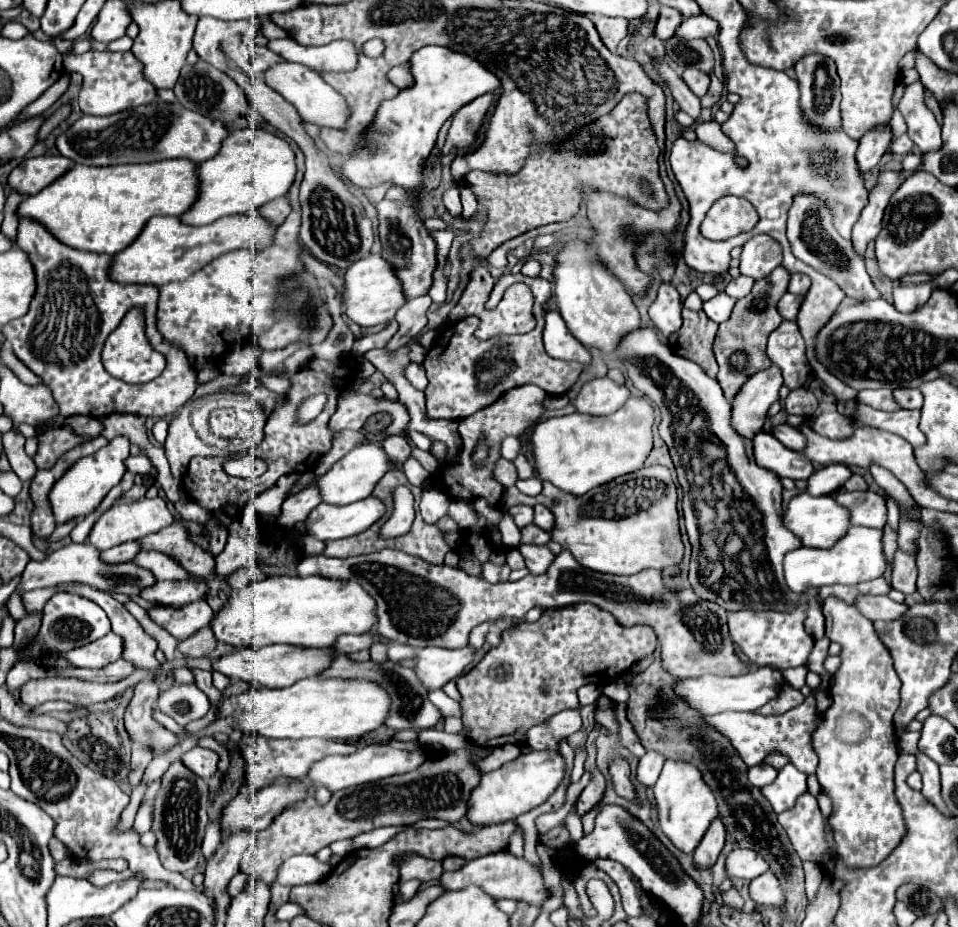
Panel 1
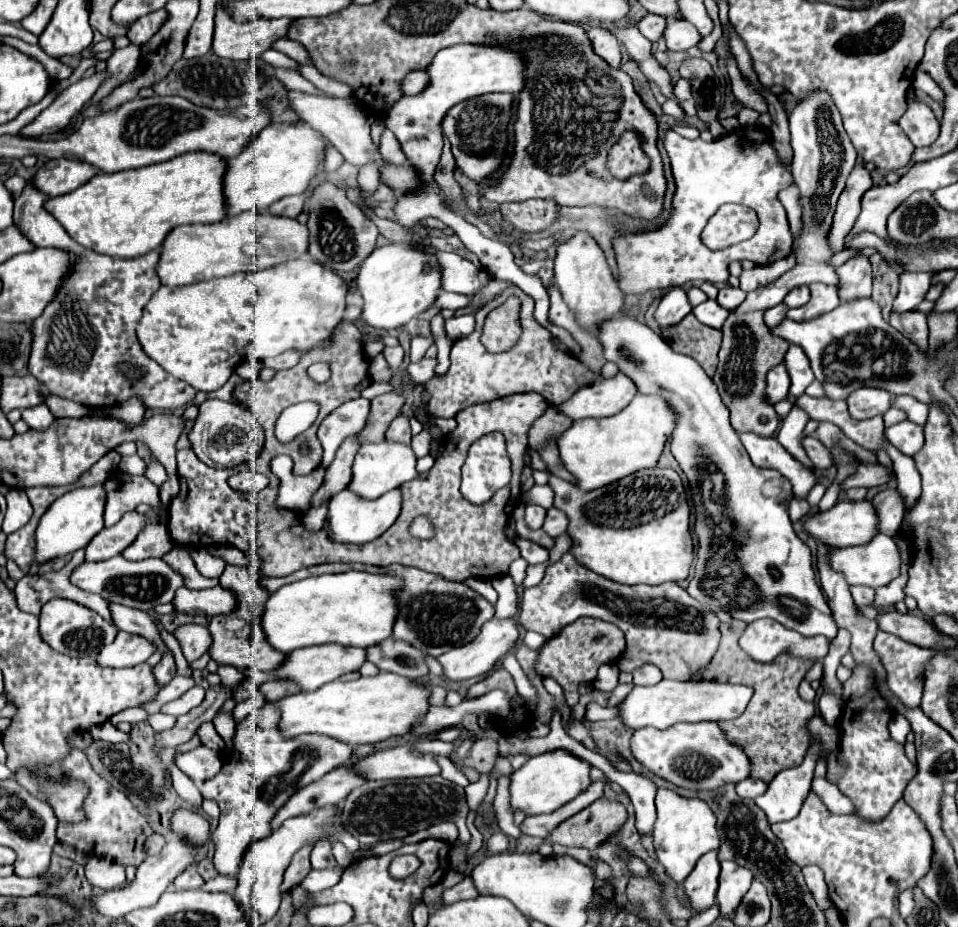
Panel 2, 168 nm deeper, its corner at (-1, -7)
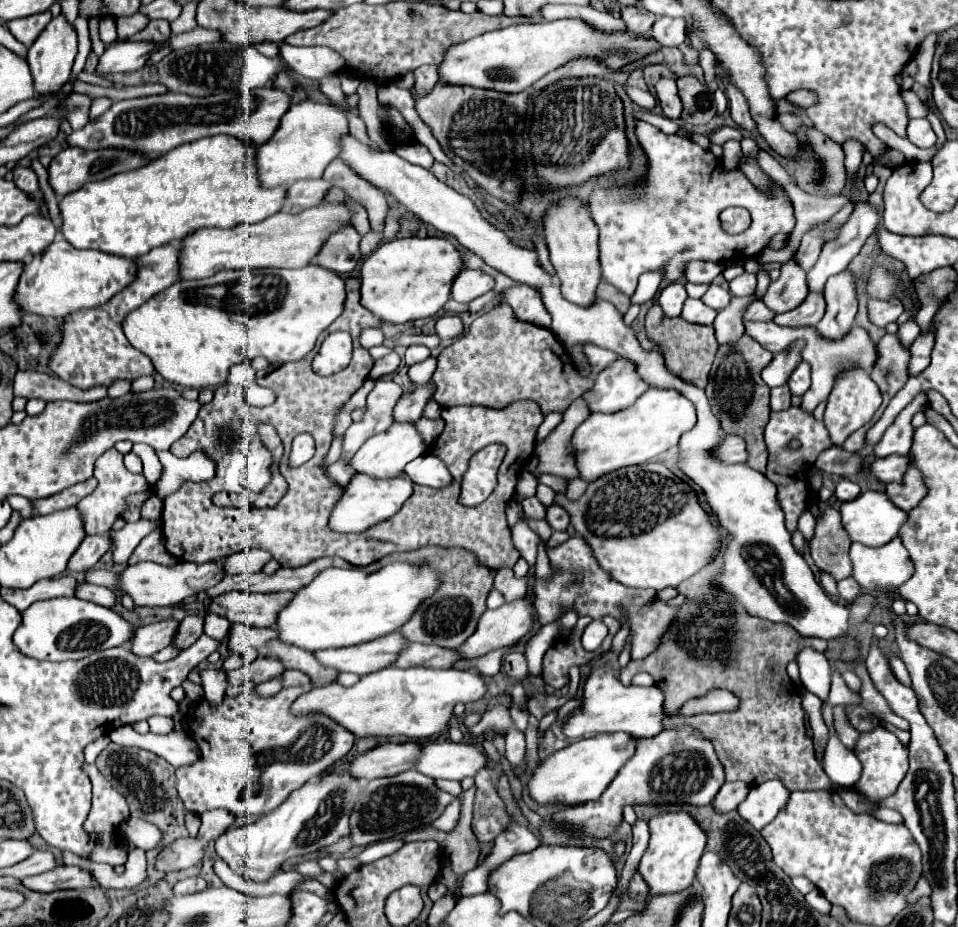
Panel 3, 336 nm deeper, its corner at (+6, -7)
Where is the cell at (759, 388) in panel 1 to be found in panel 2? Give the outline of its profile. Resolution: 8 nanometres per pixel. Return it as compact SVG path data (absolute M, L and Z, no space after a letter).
M783 364L775 366L769 374L767 374L767 388L765 388L765 398L769 404L777 404L781 400L787 398L787 390L789 390L789 374L785 370Z

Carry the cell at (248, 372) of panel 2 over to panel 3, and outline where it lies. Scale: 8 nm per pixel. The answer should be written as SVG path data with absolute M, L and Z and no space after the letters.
M248 362L244 364L236 364L232 366L230 370L230 376L228 376L228 382L234 384L234 386L246 386L248 382L252 382L256 379L256 371Z

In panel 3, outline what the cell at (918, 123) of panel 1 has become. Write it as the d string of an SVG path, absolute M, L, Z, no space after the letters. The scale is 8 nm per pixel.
M910 120L908 124L908 140L918 148L932 148L936 144L936 134L928 120Z

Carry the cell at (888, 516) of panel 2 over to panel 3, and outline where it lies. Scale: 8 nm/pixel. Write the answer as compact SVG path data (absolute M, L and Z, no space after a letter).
M910 466L900 482L892 482L886 486L886 494L890 496L890 500L906 512L920 504L924 492L926 492L924 476L920 474L920 470L916 470L916 466Z

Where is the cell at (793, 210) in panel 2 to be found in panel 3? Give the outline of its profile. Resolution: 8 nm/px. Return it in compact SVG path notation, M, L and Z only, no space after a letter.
M788 260L782 264L780 278L776 282L770 282L768 292L764 294L764 304L774 312L782 314L788 310L794 310L804 302L808 296L808 286L806 286L806 272L794 262Z

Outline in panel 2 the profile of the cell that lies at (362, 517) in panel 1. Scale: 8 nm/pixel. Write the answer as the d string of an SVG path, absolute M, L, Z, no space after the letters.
M343 490L339 492L331 502L329 502L329 520L325 522L323 530L327 532L327 536L333 542L343 542L341 538L363 538L363 540L349 540L351 544L367 544L375 538L379 538L399 516L401 510L401 492L399 490L391 490L371 502L355 498L353 492Z

